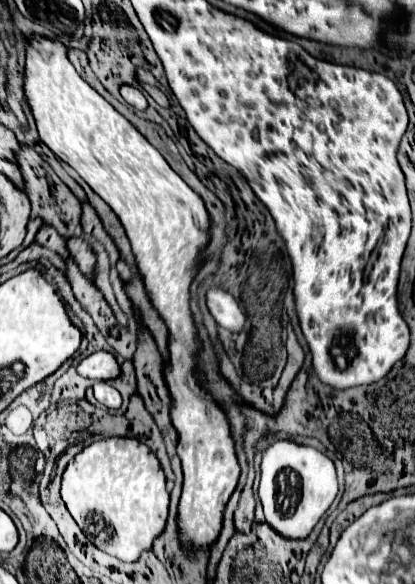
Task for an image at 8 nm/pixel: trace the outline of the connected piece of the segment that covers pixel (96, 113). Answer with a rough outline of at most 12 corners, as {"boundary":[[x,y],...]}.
{"boundary":[[26,37],[40,141],[118,215],[170,331],[182,541],[240,467],[194,377],[204,201],[52,37]]}

